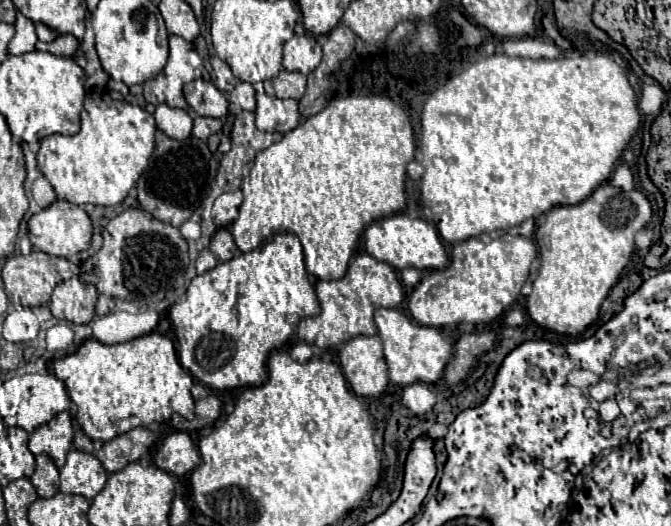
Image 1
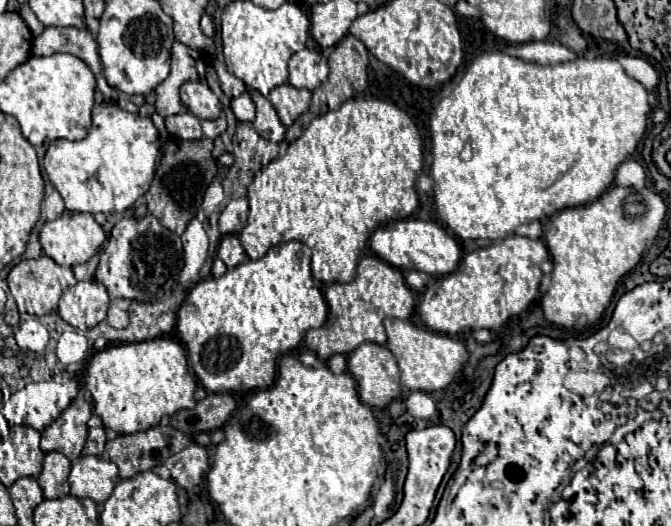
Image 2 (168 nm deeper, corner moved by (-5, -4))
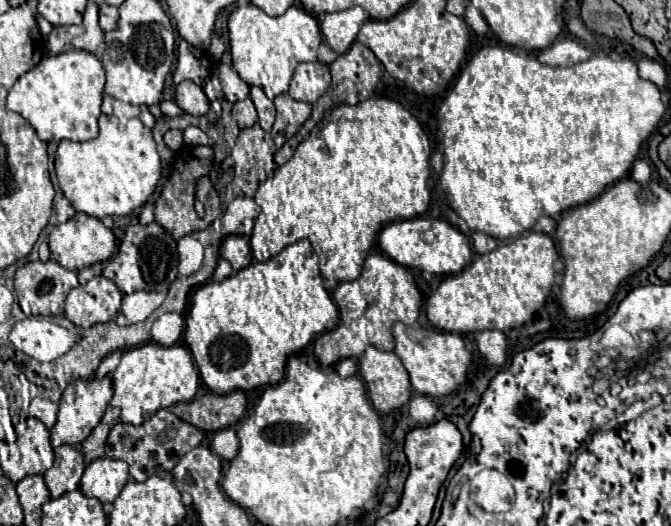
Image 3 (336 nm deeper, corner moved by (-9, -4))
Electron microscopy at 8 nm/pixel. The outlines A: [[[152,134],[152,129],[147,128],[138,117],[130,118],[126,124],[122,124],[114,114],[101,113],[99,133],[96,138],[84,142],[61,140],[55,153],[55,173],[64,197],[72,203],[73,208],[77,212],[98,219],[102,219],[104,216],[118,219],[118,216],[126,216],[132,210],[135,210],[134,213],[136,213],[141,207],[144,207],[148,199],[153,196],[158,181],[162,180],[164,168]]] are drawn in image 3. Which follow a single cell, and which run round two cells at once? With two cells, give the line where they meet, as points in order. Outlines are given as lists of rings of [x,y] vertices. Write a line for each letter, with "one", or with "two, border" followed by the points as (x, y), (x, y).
A: one

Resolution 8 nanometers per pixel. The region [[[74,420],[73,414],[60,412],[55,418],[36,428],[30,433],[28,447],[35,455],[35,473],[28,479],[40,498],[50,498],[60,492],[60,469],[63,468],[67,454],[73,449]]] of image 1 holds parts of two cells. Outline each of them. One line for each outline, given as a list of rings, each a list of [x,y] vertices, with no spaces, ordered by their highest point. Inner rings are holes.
[[[60,412],[55,418],[30,433],[28,447],[37,457],[47,454],[58,469],[63,468],[67,454],[73,449],[73,414]]]
[[[47,454],[35,457],[35,473],[28,479],[40,498],[50,498],[60,492],[60,469]]]

